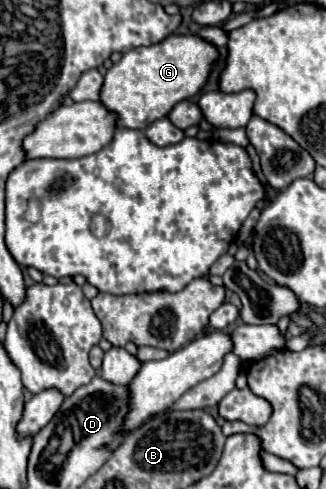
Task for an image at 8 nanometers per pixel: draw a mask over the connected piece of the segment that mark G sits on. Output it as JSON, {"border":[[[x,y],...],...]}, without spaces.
{"border":[[[170,34],[158,44],[134,48],[108,70],[100,102],[118,114],[118,126],[146,130],[154,120],[168,116],[180,100],[204,88],[218,56],[218,48],[196,34]]]}

